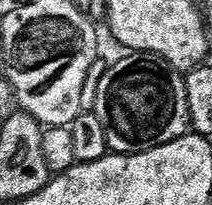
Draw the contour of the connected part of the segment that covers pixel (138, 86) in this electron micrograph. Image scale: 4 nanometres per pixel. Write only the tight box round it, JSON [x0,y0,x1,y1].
[105,56,191,151]

